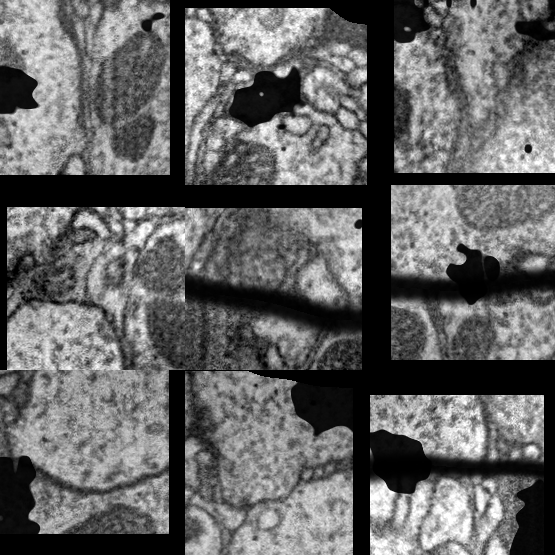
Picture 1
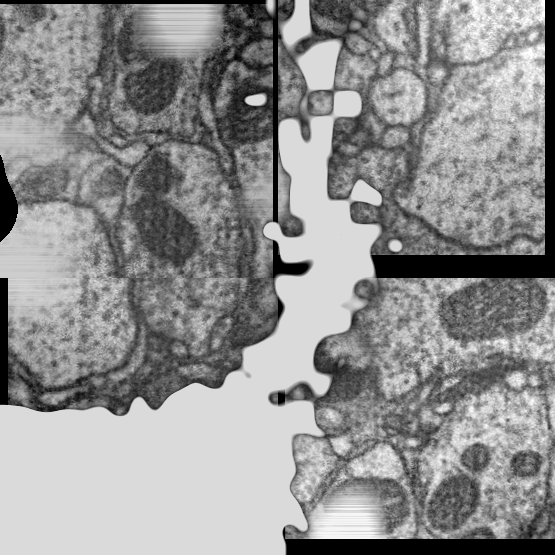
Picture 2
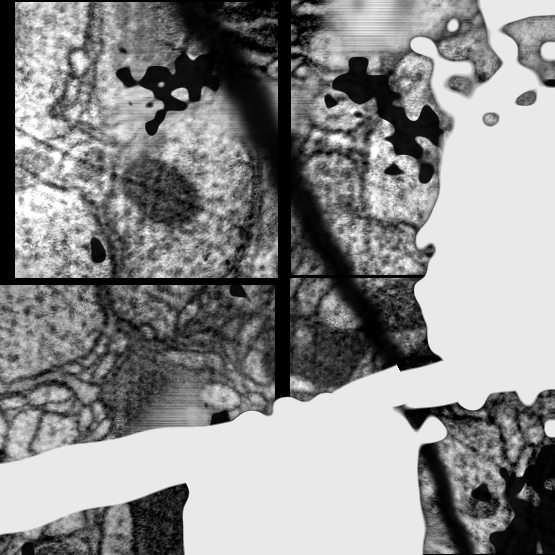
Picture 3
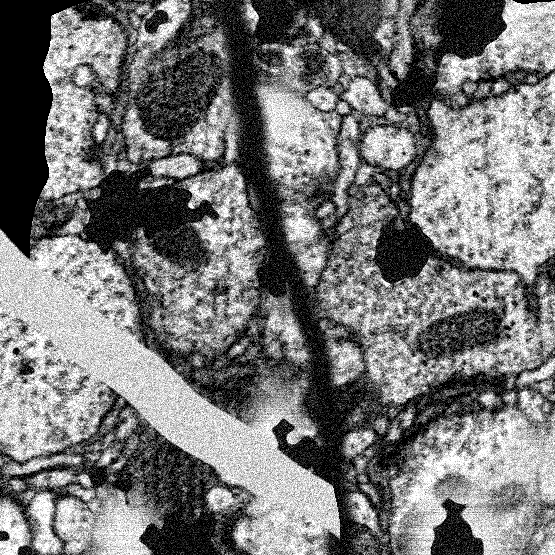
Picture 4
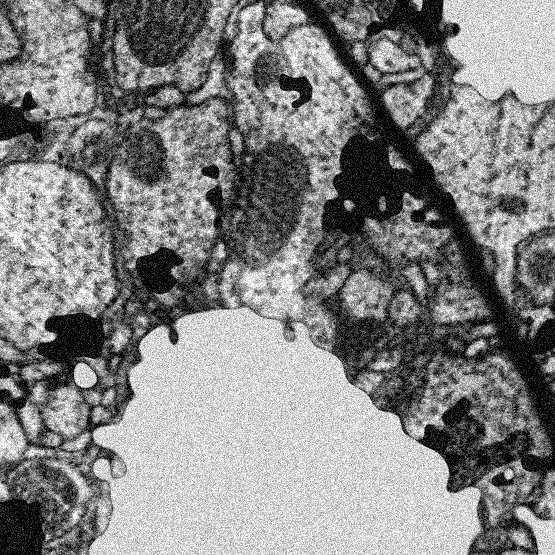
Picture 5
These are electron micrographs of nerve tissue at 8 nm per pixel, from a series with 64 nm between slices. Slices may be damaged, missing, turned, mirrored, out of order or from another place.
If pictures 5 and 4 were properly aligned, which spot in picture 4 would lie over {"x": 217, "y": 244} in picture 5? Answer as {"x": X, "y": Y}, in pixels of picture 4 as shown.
{"x": 251, "y": 306}

